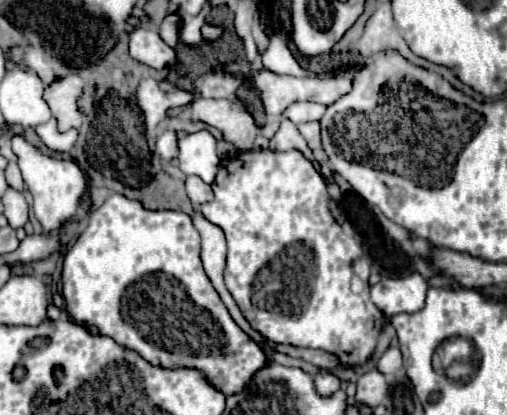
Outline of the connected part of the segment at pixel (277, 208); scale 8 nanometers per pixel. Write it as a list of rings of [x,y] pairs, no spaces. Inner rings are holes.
[[[270,149],[244,151],[222,163],[216,175],[216,181],[212,183],[212,191],[214,191],[214,201],[204,203],[200,211],[208,221],[218,225],[226,233],[228,259],[224,269],[224,283],[230,295],[234,297],[234,301],[238,303],[242,315],[248,319],[248,323],[272,343],[288,343],[294,347],[322,349],[332,355],[338,355],[340,363],[346,367],[366,363],[376,349],[376,341],[384,325],[384,313],[370,301],[370,285],[368,285],[370,263],[368,259],[364,259],[362,247],[352,237],[348,237],[330,215],[328,211],[330,195],[316,167],[296,149],[284,151],[284,153],[270,151]],[[274,267],[290,267],[290,293],[286,293],[286,297],[282,291],[284,277]]]

